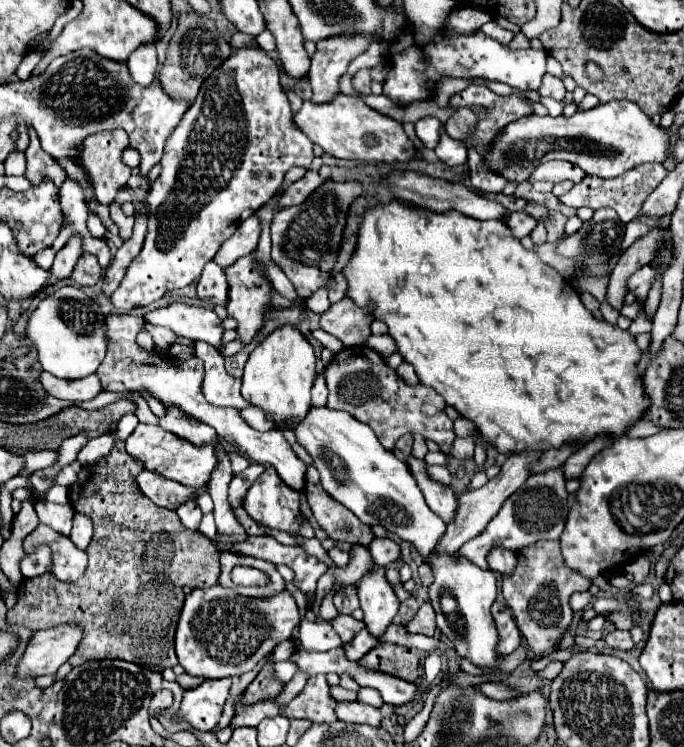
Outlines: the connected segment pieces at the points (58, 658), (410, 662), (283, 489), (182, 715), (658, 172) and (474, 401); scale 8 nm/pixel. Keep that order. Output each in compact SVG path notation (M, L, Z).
M58 625L52 629L36 631L26 647L24 657L18 665L20 677L52 675L62 663L66 663L78 649L84 637L80 625Z
M380 643L370 649L358 663L368 665L368 669L384 671L404 681L416 681L420 671L420 661L426 657L420 649L408 649L394 643Z
M268 467L252 485L252 489L246 493L242 507L248 511L248 515L260 523L266 525L270 529L280 529L286 531L290 535L300 535L300 537L314 537L314 529L310 525L308 519L302 519L302 511L300 511L300 495L296 491L292 491L292 487L284 485L284 481L280 481L278 473Z
M230 679L202 681L200 687L184 691L184 699L174 721L186 721L198 731L212 731L222 717L222 707L230 693L230 685Z
M652 163L652 165L636 165L634 169L628 169L628 173L614 179L600 179L596 175L586 175L578 185L574 185L566 195L560 197L560 203L570 207L592 207L592 209L612 207L614 211L618 211L618 217L624 223L628 223L638 215L638 209L644 203L644 197L648 197L648 193L652 193L652 189L660 185L666 173L668 171L664 165Z
M398 201L388 205L378 205L366 211L364 221L360 225L358 247L344 269L348 279L348 297L356 301L356 305L364 307L366 303L374 303L376 311L374 317L388 325L388 335L396 341L400 355L404 361L412 363L420 383L436 389L448 405L452 405L460 415L472 419L480 431L480 435L498 451L498 453L530 453L530 451L548 451L560 449L564 445L586 445L594 437L622 437L626 431L644 417L648 411L650 399L644 393L642 375L638 373L638 361L642 351L638 349L634 335L622 331L618 325L610 325L606 321L598 321L580 301L580 295L572 283L568 283L560 273L546 263L532 251L522 247L520 241L508 233L504 221L476 221L466 217L458 211L446 213L416 213L416 209L408 209Z

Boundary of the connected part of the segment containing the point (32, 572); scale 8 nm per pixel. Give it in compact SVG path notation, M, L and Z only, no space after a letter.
M40 545L34 553L26 553L20 559L20 571L26 579L36 577L36 575L44 575L44 573L52 573L52 553L48 545Z

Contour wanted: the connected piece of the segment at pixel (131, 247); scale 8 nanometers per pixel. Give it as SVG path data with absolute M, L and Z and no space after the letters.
M142 215L142 217L136 217L136 225L134 225L134 233L132 237L116 251L110 267L106 269L104 273L104 281L102 281L102 293L106 297L110 297L116 289L116 285L120 285L132 257L136 257L136 253L140 253L140 245L144 243L144 237L146 237L146 223L148 223L148 217Z

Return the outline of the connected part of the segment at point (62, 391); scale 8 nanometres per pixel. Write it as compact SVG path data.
M42 373L40 381L42 381L42 385L44 385L44 389L48 393L52 393L58 399L72 401L72 403L90 401L90 399L94 399L102 391L102 385L100 385L98 375L88 375L84 379L66 381L66 379L52 377L50 373Z

